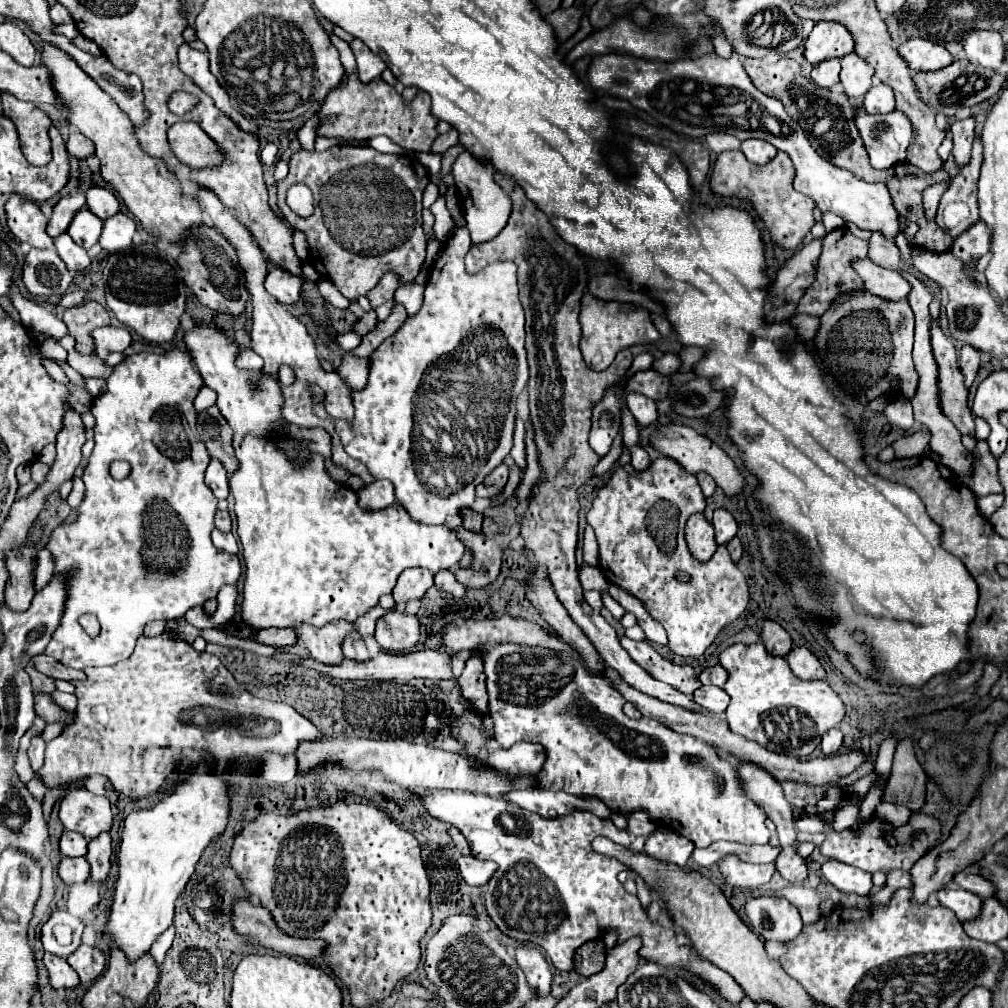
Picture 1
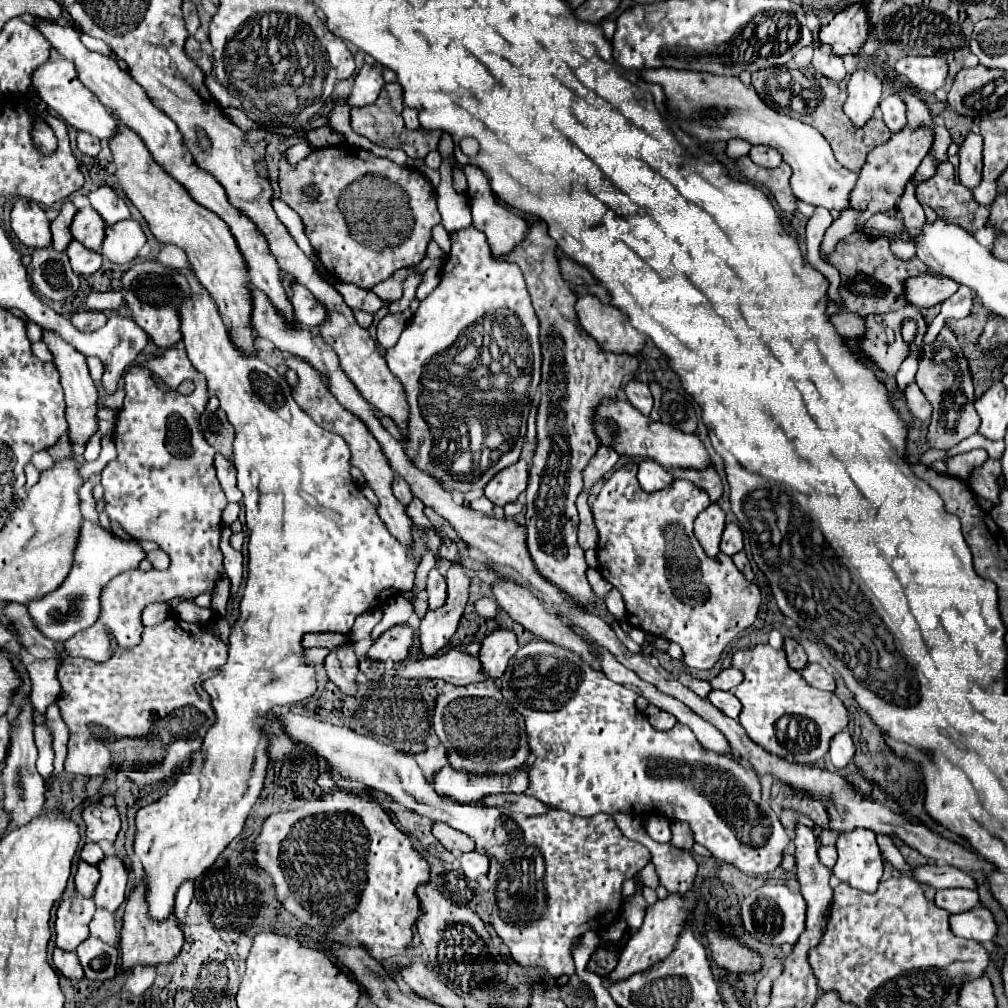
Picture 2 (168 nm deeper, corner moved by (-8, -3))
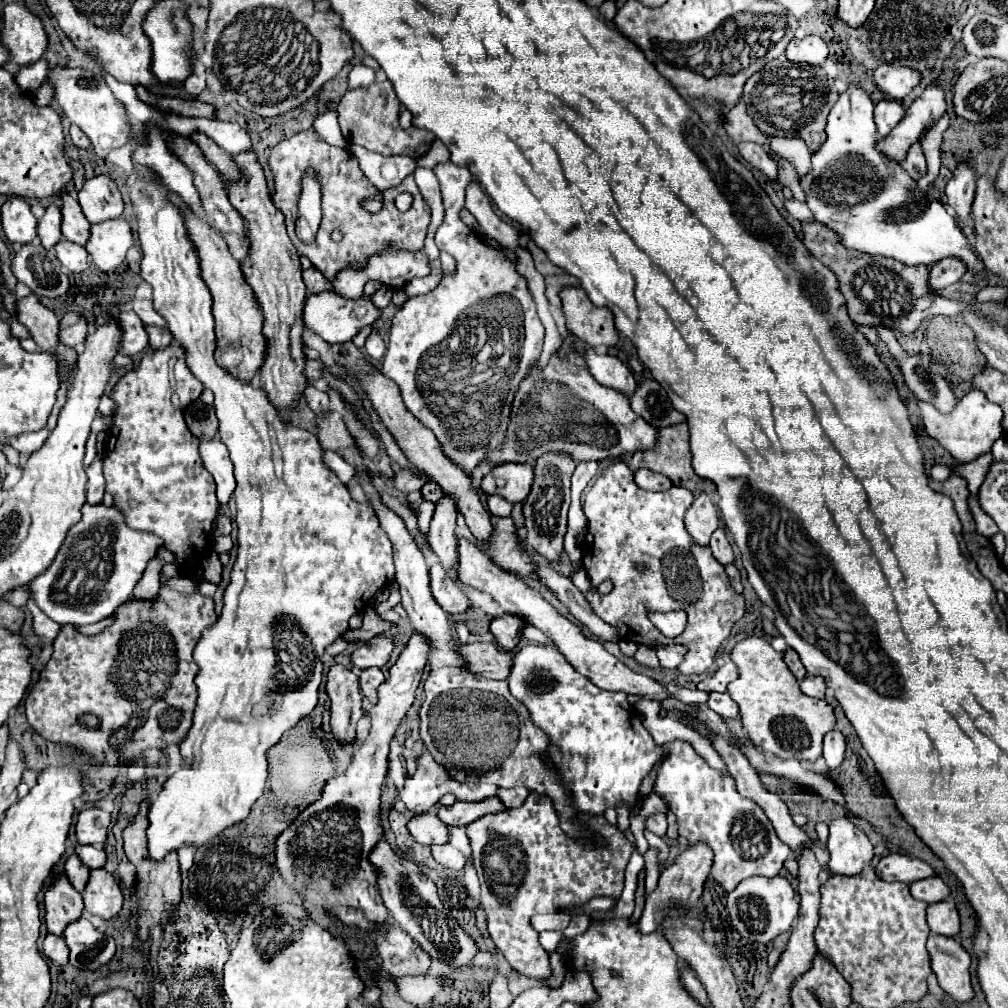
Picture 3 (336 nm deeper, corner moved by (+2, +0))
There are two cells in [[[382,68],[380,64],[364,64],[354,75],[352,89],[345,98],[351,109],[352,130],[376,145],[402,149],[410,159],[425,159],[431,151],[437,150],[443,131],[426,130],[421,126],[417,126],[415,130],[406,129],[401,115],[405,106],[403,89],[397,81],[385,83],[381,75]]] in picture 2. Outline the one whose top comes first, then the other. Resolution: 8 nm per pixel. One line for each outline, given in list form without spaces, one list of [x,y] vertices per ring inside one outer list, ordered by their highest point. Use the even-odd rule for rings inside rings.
[[[364,64],[358,73],[354,75],[352,89],[345,98],[347,106],[351,110],[365,107],[378,100],[381,89],[385,85],[381,75],[382,68],[383,66],[380,64],[374,66]]]
[[[397,81],[385,83],[376,102],[351,110],[352,130],[376,145],[402,149],[410,159],[425,159],[431,151],[437,150],[443,131],[426,130],[421,126],[417,126],[415,130],[406,129],[401,115],[404,106],[403,89],[400,84]]]

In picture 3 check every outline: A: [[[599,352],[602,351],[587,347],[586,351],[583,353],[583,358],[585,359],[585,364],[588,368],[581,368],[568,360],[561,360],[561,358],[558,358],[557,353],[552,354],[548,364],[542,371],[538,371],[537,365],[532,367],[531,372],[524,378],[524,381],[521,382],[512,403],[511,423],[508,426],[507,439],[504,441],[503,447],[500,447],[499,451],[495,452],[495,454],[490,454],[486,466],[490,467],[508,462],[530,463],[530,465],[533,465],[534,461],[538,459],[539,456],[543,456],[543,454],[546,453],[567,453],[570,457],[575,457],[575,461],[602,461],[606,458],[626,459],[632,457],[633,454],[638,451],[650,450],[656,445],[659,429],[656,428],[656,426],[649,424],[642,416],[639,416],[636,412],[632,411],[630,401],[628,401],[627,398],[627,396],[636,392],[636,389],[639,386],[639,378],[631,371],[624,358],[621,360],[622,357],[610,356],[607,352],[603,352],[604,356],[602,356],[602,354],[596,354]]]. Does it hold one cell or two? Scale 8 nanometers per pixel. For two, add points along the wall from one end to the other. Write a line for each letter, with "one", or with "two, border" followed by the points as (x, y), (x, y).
A: two, border (588, 368), (589, 373), (596, 380), (606, 387), (620, 391), (626, 397)

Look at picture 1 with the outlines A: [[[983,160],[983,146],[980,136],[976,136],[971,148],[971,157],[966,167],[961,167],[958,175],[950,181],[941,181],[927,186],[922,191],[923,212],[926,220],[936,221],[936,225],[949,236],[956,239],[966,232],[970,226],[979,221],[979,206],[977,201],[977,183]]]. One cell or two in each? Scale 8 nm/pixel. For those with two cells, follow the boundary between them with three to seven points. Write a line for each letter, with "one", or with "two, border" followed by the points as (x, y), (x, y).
A: two, border (949, 181), (947, 188), (939, 199), (934, 217), (935, 220)

